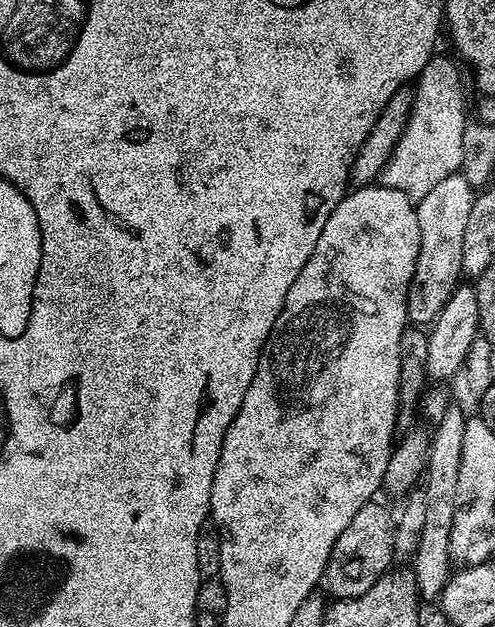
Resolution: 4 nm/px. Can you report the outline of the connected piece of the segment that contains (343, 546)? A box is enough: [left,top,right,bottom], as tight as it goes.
[325,504,396,601]

